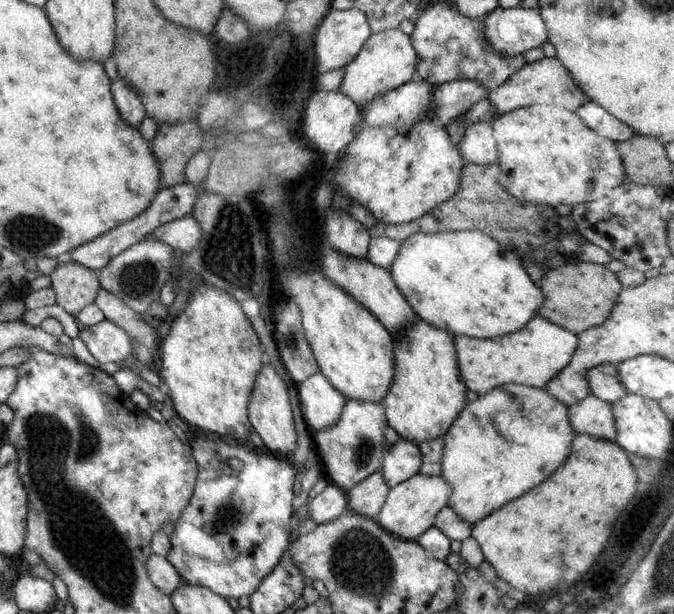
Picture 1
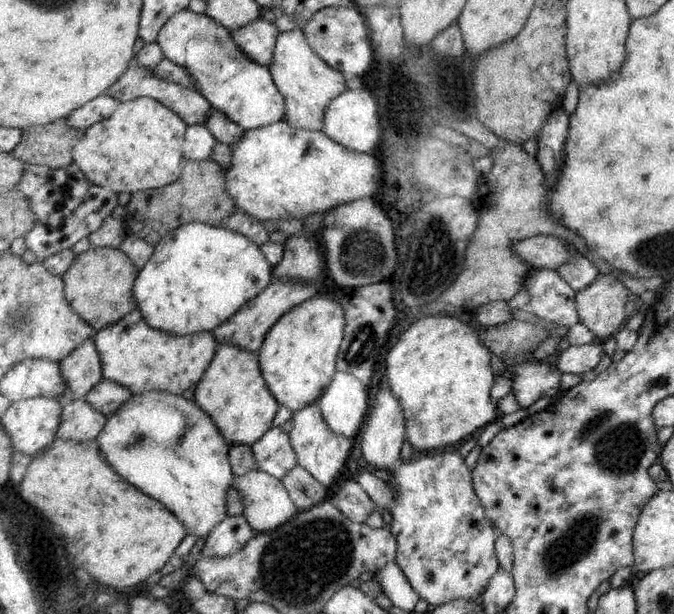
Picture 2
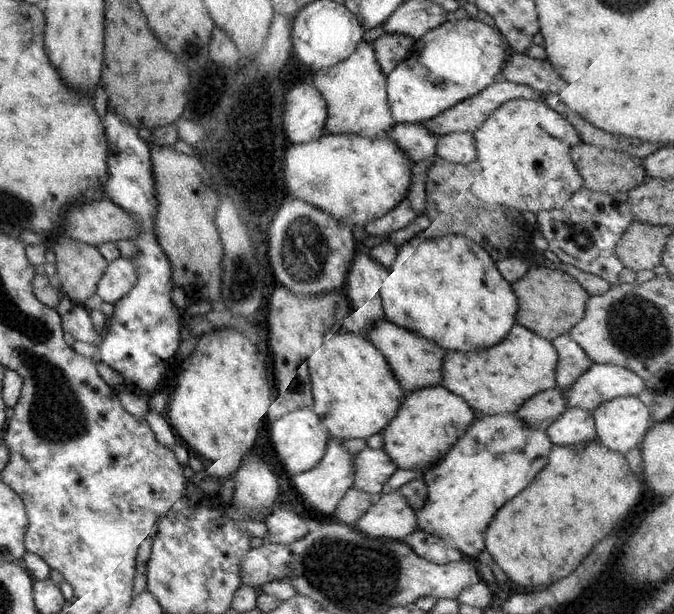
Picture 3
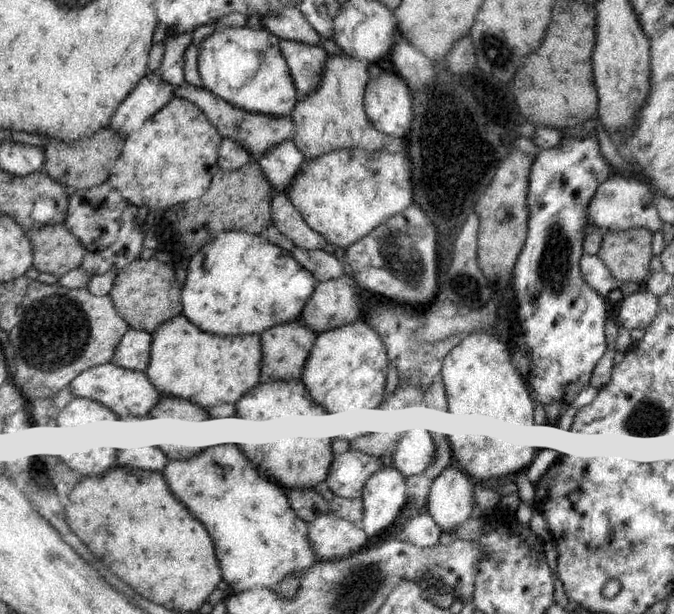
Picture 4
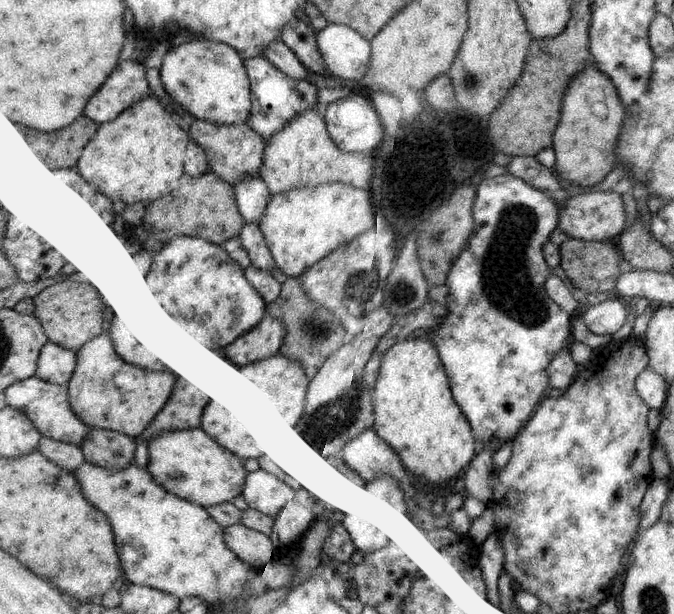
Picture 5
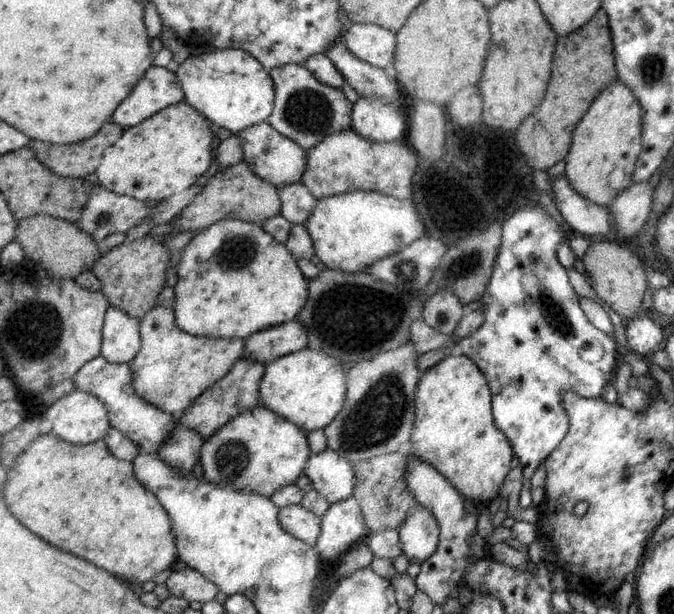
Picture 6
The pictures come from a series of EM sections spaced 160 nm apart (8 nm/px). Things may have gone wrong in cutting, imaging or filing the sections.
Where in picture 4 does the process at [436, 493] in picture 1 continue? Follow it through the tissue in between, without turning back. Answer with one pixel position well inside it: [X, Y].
[332, 538]

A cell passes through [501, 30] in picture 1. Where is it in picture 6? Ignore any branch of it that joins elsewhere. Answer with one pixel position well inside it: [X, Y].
[231, 87]

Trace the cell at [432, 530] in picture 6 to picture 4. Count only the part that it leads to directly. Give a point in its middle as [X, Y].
[452, 500]

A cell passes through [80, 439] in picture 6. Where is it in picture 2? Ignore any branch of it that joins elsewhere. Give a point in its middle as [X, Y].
[34, 423]

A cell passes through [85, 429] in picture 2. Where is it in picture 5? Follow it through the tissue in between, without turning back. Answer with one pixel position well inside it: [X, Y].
[70, 455]

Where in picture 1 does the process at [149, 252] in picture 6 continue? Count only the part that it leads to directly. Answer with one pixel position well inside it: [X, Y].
[578, 293]

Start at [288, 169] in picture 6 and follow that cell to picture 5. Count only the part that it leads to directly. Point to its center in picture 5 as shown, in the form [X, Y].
[234, 153]

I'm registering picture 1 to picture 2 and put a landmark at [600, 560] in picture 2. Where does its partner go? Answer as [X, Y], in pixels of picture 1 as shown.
[58, 555]

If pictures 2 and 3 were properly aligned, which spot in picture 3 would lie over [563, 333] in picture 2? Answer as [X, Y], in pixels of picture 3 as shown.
[116, 305]

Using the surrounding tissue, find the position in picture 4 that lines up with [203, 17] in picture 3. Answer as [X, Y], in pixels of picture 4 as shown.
[477, 8]

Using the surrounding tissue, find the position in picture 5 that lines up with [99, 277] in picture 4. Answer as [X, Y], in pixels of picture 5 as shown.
[19, 298]

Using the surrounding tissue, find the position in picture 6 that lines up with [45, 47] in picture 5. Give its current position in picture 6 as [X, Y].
[60, 58]

